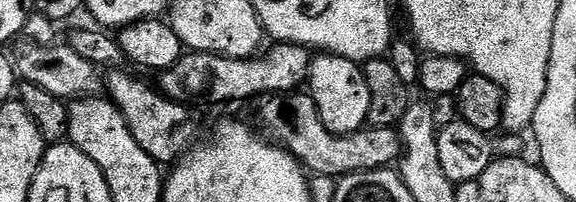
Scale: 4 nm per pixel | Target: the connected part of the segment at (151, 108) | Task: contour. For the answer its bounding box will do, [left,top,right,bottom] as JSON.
[105,68,195,163]

